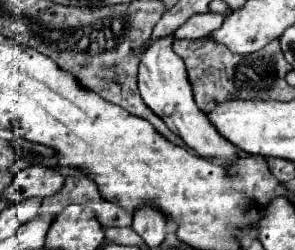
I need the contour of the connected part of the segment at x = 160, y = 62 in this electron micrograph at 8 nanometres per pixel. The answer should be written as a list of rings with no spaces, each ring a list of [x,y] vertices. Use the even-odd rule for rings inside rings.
[[[172,37],[160,39],[142,53],[142,61],[138,67],[138,89],[142,101],[168,125],[172,133],[184,139],[184,143],[194,149],[200,157],[210,157],[222,163],[232,163],[236,159],[236,147],[232,143],[220,139],[216,129],[208,123],[206,115],[196,107],[192,99],[192,89],[184,71],[184,63],[172,51]]]

